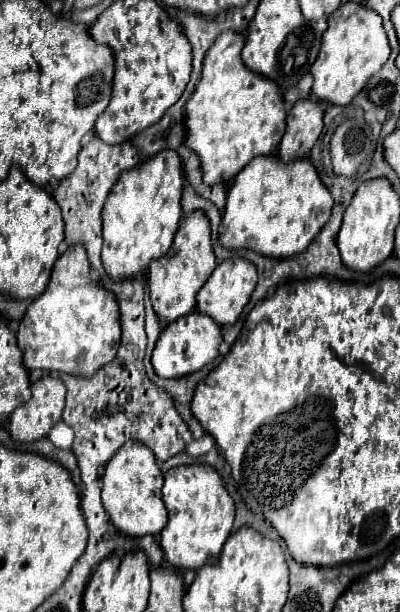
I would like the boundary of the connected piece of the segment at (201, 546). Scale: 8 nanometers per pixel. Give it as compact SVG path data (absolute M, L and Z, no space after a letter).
M184 465L170 469L164 475L162 501L168 509L168 525L162 529L160 547L168 563L176 569L200 569L208 561L218 561L234 521L234 501L218 471L210 465Z

